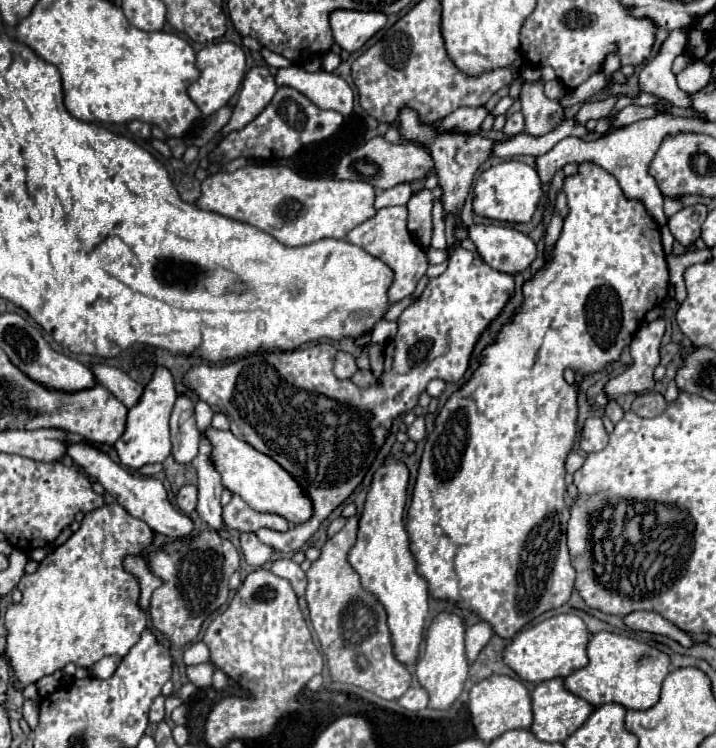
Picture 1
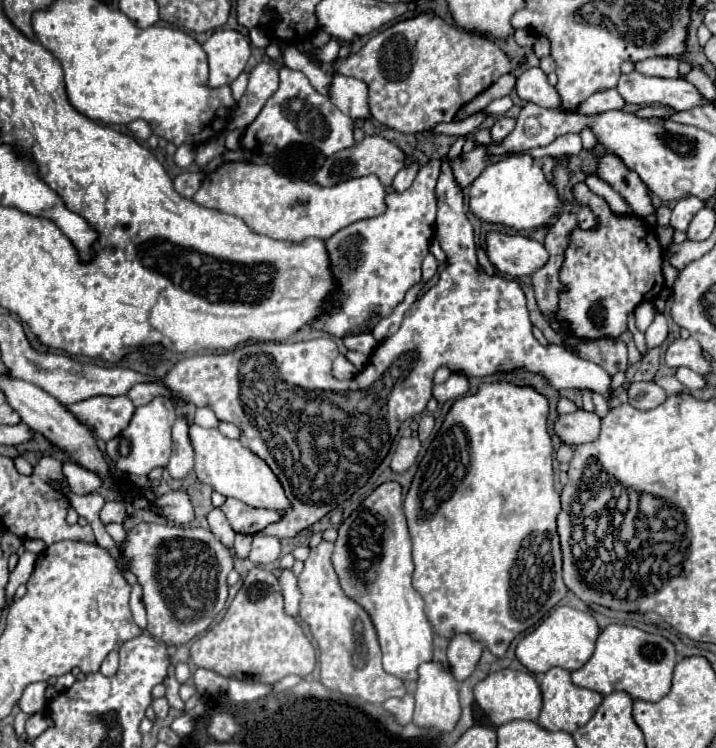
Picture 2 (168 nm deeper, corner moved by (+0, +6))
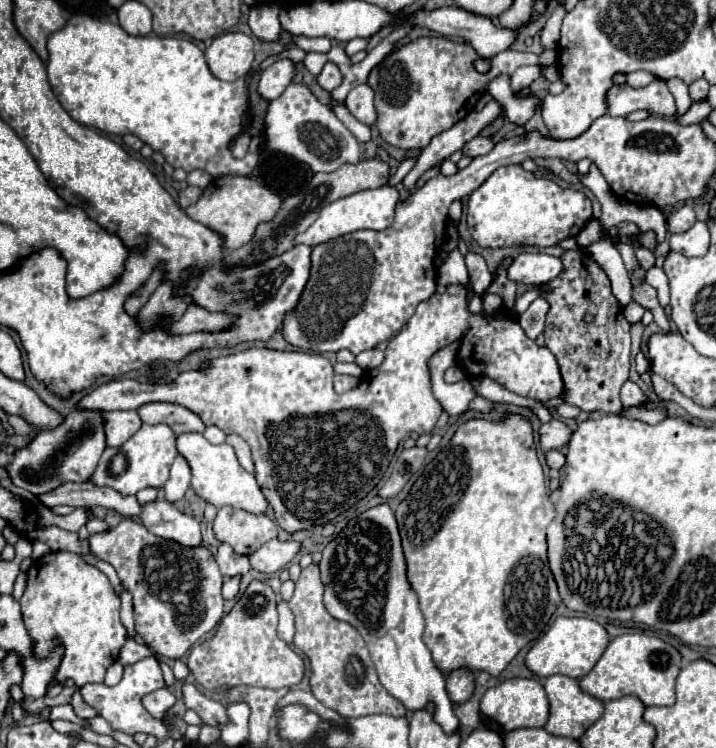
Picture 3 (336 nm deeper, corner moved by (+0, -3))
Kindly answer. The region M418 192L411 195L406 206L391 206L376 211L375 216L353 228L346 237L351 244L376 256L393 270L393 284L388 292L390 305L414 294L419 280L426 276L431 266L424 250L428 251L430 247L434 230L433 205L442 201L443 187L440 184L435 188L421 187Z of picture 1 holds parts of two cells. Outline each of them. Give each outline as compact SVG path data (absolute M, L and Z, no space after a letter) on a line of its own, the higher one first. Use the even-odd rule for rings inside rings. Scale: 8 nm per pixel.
M440 184L435 188L421 187L418 192L413 193L406 204L407 228L413 241L421 246L422 250L428 251L434 230L433 205L442 201L443 187Z
M406 206L381 208L376 211L375 216L353 228L346 237L351 244L376 256L393 270L393 284L388 292L390 305L414 294L419 280L426 276L426 271L431 266L424 250L413 241L407 228L407 215Z

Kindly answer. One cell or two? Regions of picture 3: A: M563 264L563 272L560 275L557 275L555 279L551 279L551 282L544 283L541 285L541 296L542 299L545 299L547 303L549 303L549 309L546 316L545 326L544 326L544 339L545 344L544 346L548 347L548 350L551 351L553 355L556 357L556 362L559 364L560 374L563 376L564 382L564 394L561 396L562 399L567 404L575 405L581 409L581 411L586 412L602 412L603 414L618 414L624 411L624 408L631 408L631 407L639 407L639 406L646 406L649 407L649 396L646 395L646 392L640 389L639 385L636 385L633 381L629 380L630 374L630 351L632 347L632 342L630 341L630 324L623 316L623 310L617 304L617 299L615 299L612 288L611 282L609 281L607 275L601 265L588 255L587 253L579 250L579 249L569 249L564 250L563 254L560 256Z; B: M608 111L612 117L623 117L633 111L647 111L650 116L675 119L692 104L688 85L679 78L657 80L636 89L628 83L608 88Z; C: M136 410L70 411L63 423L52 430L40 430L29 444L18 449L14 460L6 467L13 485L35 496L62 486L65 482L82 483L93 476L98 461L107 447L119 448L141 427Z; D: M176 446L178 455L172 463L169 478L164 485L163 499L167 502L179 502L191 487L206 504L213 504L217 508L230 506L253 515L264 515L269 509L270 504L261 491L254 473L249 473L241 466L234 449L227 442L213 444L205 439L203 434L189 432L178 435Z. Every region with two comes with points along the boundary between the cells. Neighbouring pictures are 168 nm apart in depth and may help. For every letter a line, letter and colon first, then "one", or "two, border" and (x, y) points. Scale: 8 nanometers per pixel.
A: two, border (628, 380), (620, 387), (619, 392), (619, 398), (624, 407)
B: two, border (666, 81), (666, 86), (672, 94), (679, 114)
C: two, border (101, 412), (100, 415), (107, 446)
D: two, border (178, 454), (188, 464), (191, 474), (189, 484), (191, 486)

